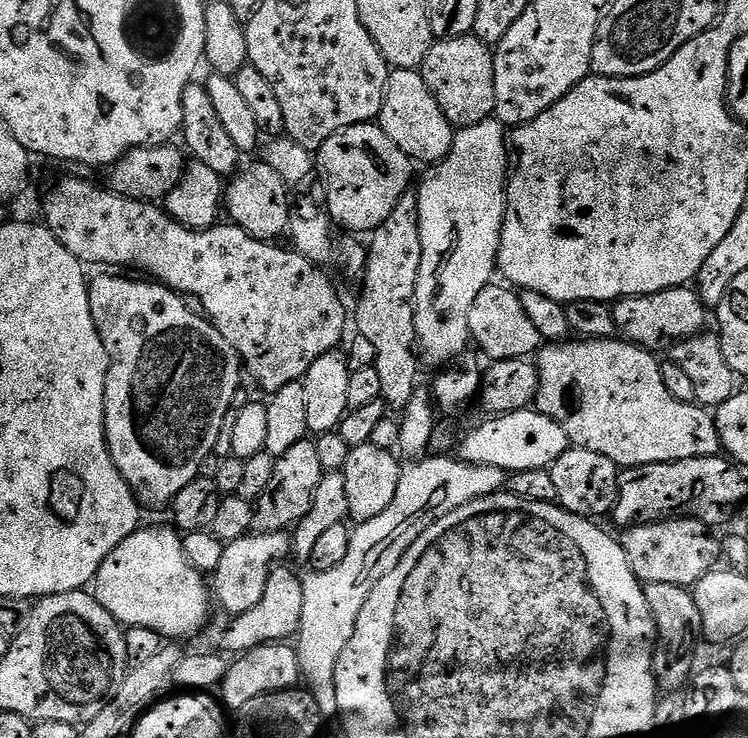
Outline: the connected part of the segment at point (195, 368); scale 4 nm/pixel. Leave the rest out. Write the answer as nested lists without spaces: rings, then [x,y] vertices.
[[[108,274],[112,276],[92,276],[88,285],[88,297],[90,298],[90,314],[94,318],[94,326],[98,330],[98,334],[102,338],[102,342],[106,346],[106,354],[108,355],[108,373],[106,374],[106,390],[104,391],[104,433],[106,434],[106,442],[110,450],[110,458],[114,458],[114,466],[118,466],[118,470],[122,474],[122,478],[126,478],[126,482],[131,486],[132,493],[136,495],[136,501],[145,509],[160,508],[171,505],[172,499],[178,494],[178,490],[182,490],[182,486],[186,486],[189,482],[196,479],[200,474],[202,462],[206,462],[206,458],[216,452],[216,443],[220,435],[226,431],[226,421],[229,419],[230,413],[233,411],[234,405],[237,403],[236,391],[240,388],[240,376],[242,380],[242,361],[236,355],[236,351],[230,346],[230,342],[226,342],[226,338],[222,338],[222,334],[216,329],[215,323],[211,319],[205,318],[198,313],[191,313],[187,309],[185,297],[178,292],[173,292],[172,289],[164,287],[159,282],[149,282],[144,278],[136,278],[140,280],[127,280],[127,275],[124,274]]]

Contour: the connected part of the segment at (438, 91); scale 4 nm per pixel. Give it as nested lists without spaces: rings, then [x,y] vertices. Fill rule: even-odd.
[[[471,34],[436,40],[426,54],[422,65],[426,86],[430,86],[430,94],[434,94],[438,106],[442,106],[442,114],[446,114],[457,129],[474,126],[489,119],[496,111],[492,54],[493,49],[489,45]]]

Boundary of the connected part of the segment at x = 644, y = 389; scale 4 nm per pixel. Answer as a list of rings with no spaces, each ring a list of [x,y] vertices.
[[[572,338],[567,342],[548,342],[541,347],[534,363],[540,373],[540,385],[537,388],[536,399],[534,401],[535,411],[541,412],[544,416],[549,416],[554,422],[566,430],[569,445],[586,450],[594,450],[594,454],[606,454],[621,469],[637,468],[647,464],[665,464],[666,462],[678,462],[686,458],[702,458],[703,456],[719,456],[722,449],[718,430],[716,429],[716,417],[709,409],[693,402],[678,402],[670,390],[666,390],[666,382],[662,382],[662,370],[660,369],[661,361],[653,353],[648,352],[645,348],[639,348],[637,344],[629,344],[623,338],[613,338],[610,340],[589,340],[587,338]]]

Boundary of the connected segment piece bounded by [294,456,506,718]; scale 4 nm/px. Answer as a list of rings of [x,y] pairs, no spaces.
[[[436,456],[434,464],[417,469],[405,467],[394,502],[390,502],[378,518],[355,525],[346,558],[332,570],[313,571],[303,577],[302,622],[294,637],[294,647],[303,683],[325,718],[335,717],[340,711],[336,693],[338,658],[342,658],[346,642],[354,638],[358,614],[362,614],[362,606],[366,606],[366,598],[378,582],[398,566],[409,546],[438,518],[458,510],[458,506],[474,502],[478,496],[492,496],[505,487],[506,473],[501,468],[465,464],[459,458],[450,458]]]

